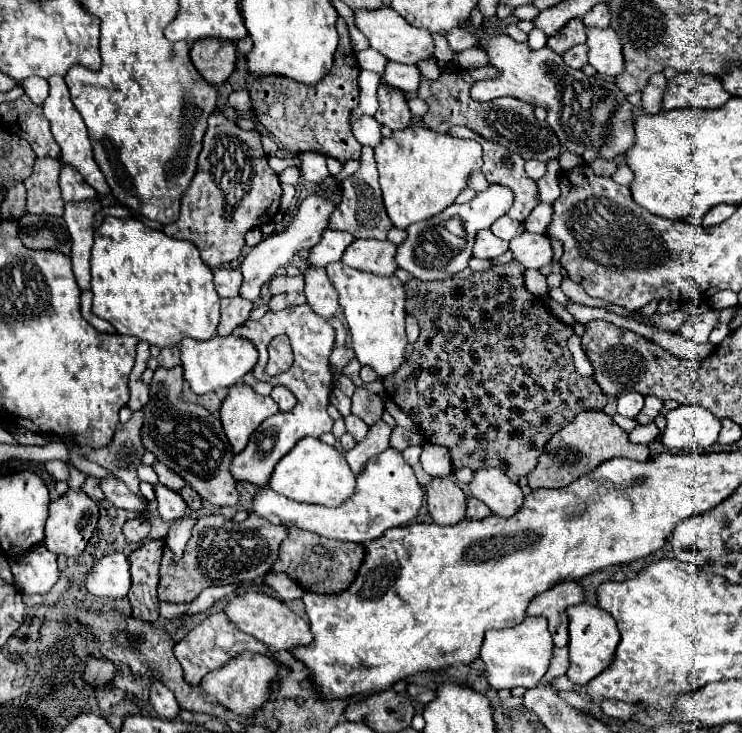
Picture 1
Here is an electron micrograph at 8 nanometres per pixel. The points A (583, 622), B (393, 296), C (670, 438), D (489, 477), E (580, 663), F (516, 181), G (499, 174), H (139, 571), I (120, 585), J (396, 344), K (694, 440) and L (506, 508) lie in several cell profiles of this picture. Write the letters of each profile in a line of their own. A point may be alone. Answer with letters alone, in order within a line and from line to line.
A E
B J
C K
D L
F G
H
I

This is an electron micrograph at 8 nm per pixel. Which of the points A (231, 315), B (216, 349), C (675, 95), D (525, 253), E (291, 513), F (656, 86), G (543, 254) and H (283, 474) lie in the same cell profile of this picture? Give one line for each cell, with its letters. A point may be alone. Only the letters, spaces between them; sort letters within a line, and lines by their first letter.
A
B
C
D G
E
F
H

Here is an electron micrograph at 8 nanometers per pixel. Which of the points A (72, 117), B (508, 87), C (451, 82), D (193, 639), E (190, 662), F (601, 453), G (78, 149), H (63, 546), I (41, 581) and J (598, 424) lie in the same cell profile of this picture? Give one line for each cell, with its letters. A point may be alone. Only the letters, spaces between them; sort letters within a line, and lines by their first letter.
A G
B
C
D E
F J
H
I

